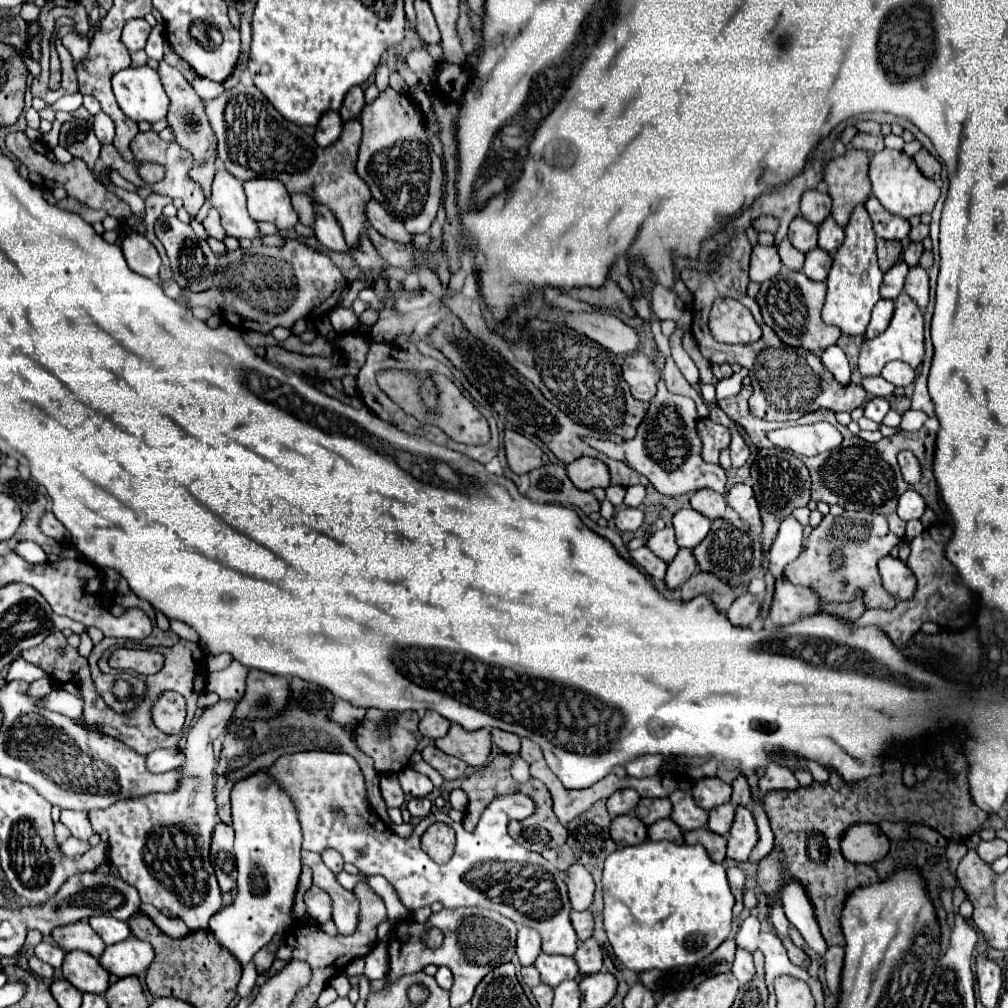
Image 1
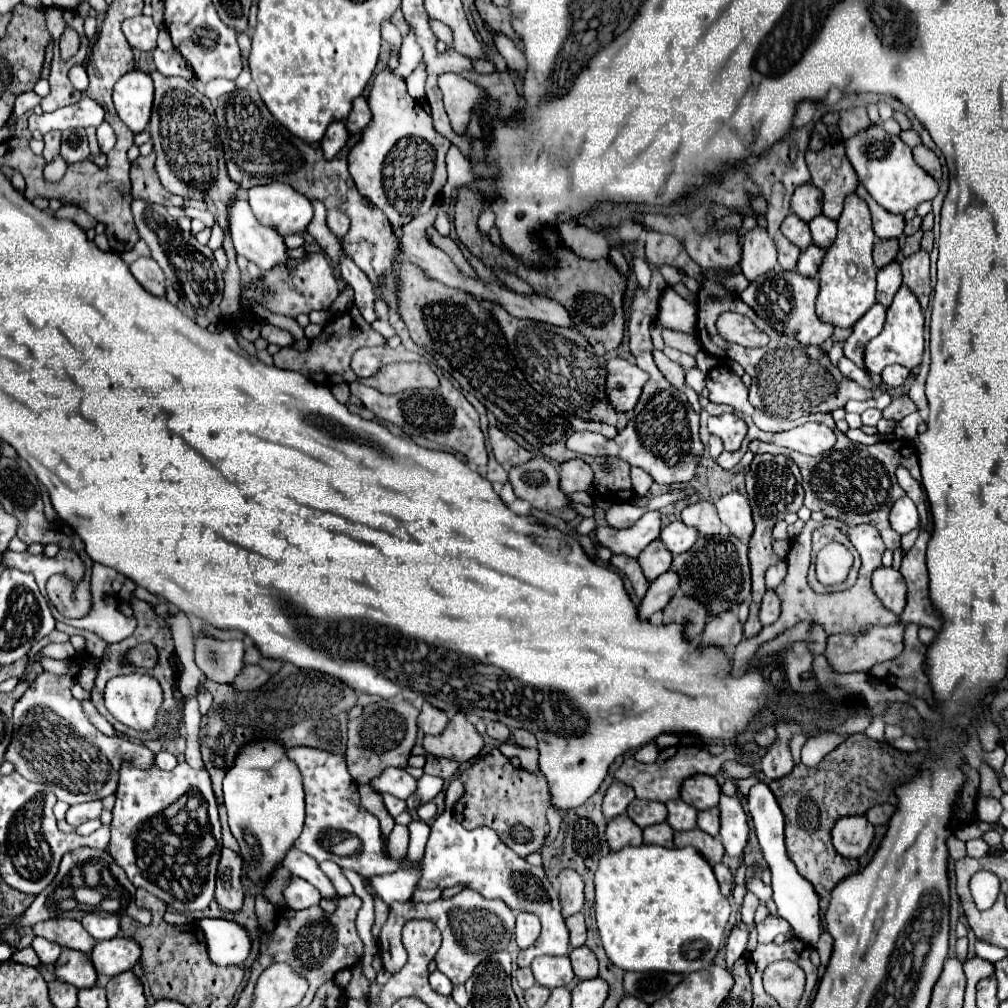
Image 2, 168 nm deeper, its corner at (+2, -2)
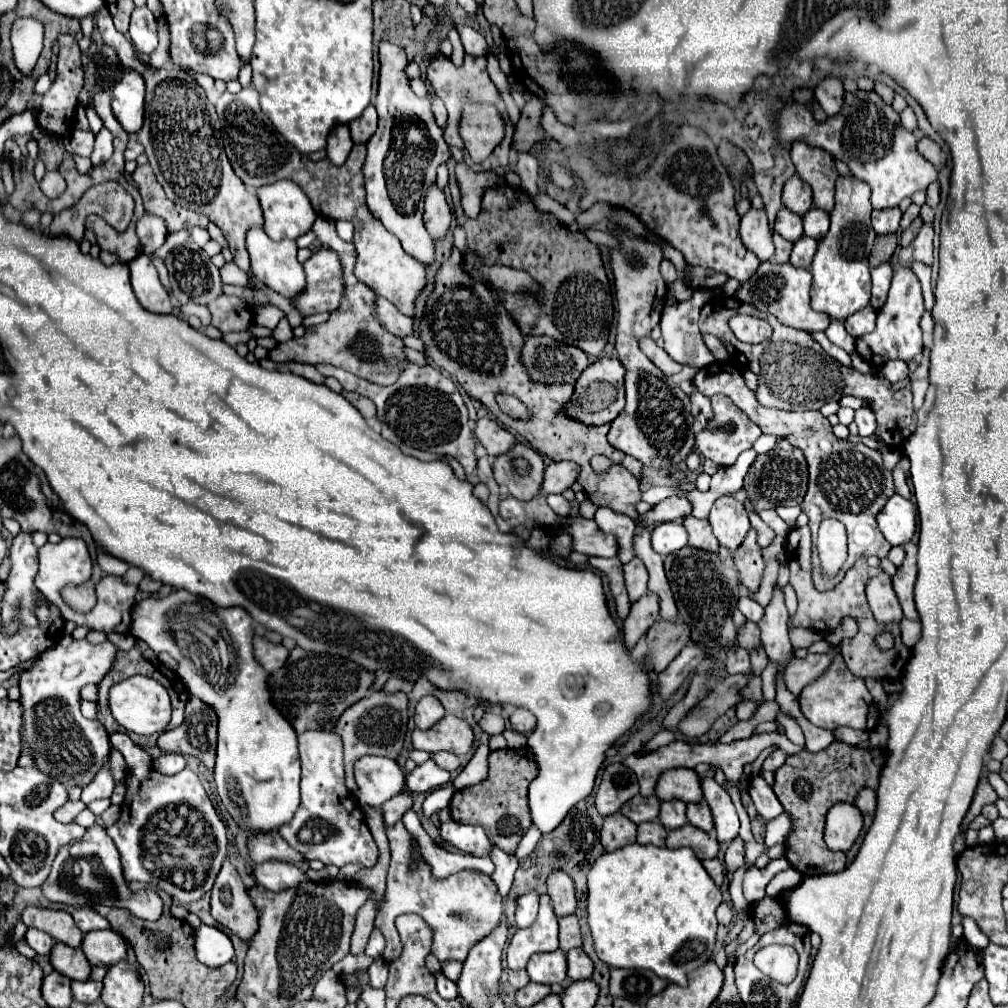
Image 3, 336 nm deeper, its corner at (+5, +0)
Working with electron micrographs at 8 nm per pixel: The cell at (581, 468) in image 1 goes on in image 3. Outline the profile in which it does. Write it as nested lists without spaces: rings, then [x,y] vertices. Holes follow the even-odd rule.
[[[552,462],[546,466],[542,492],[544,494],[562,494],[578,476],[578,464],[572,462]]]

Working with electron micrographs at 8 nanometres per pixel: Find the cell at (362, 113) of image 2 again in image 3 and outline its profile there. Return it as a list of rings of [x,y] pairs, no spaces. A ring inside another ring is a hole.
[[[370,104],[362,116],[358,116],[356,120],[352,120],[350,124],[350,132],[352,132],[352,140],[358,144],[366,144],[370,140],[370,136],[376,132],[378,128],[378,114],[376,108]]]

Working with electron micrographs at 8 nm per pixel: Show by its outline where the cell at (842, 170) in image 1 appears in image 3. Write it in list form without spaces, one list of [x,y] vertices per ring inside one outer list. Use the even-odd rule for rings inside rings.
[[[794,142],[790,156],[798,176],[812,188],[814,206],[830,212],[834,208],[834,182],[838,178],[834,158],[826,150],[804,142]]]

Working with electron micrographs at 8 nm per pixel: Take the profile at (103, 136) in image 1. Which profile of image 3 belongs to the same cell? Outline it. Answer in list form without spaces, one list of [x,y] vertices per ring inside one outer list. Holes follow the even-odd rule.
[[[102,128],[96,136],[96,146],[92,152],[92,166],[104,164],[112,156],[112,134],[108,128]]]

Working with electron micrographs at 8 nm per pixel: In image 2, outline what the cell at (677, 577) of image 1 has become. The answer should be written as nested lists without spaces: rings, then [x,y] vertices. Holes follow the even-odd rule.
[[[667,570],[659,578],[655,578],[641,602],[639,616],[649,618],[653,612],[663,610],[667,606],[667,602],[675,596],[677,588],[679,588],[679,578],[677,578],[677,574],[673,574],[673,570]]]

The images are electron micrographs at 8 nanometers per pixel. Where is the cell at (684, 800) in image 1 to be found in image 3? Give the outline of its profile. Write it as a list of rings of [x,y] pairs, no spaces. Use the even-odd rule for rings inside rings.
[[[670,800],[670,802],[662,802],[660,808],[660,816],[658,820],[664,824],[666,830],[672,828],[682,828],[688,820],[686,820],[686,804],[682,800]]]

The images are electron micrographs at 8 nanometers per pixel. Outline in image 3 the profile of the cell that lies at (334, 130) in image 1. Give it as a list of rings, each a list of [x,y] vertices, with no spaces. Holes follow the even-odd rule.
[[[336,126],[328,136],[328,146],[326,146],[328,160],[336,166],[342,166],[346,162],[346,156],[350,154],[352,146],[354,146],[354,142],[350,138],[348,126]]]

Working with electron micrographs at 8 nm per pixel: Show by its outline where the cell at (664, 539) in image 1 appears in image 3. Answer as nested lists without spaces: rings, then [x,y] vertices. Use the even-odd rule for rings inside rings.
[[[634,556],[632,562],[624,564],[624,580],[626,580],[626,590],[630,596],[630,602],[634,604],[638,598],[642,598],[646,594],[646,584],[648,584],[648,572],[646,572],[646,566],[642,564],[642,560],[638,560]]]

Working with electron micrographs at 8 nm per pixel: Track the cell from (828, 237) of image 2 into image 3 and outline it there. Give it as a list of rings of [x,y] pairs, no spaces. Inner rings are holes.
[[[810,208],[804,216],[802,216],[802,220],[804,220],[804,234],[806,236],[812,236],[812,238],[816,238],[816,240],[820,240],[822,236],[826,236],[826,232],[828,232],[828,214],[824,212],[824,210],[820,210],[820,208]]]

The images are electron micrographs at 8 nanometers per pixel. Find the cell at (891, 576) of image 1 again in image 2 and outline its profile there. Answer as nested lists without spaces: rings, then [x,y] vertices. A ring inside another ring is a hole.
[[[879,566],[873,572],[873,592],[895,614],[901,614],[907,602],[907,584],[899,570]]]

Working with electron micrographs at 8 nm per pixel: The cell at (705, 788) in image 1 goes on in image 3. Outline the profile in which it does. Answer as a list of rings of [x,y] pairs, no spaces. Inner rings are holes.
[[[670,768],[664,772],[662,778],[658,778],[654,794],[658,796],[658,800],[682,800],[686,804],[700,802],[700,778],[690,768]]]

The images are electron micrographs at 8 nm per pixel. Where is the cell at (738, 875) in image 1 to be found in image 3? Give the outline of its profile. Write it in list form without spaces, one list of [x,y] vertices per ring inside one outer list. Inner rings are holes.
[[[714,858],[714,860],[702,860],[702,864],[704,864],[706,872],[710,874],[710,878],[716,882],[716,886],[722,886],[722,880],[724,880],[724,866],[722,866],[722,862],[718,858]]]

